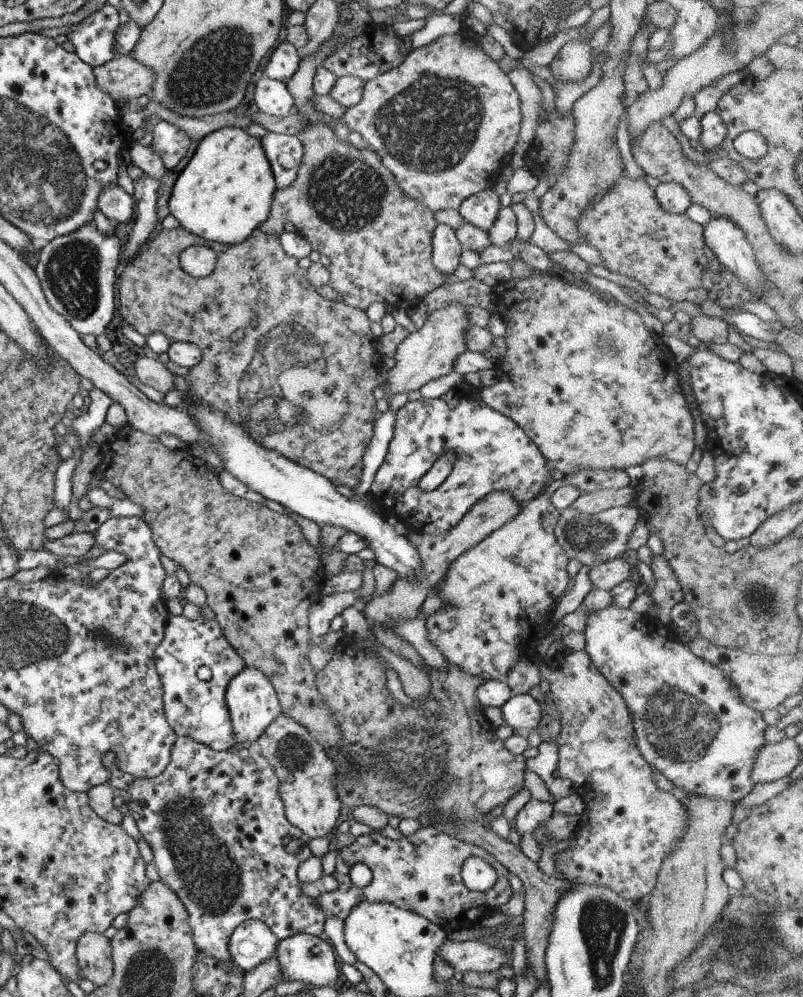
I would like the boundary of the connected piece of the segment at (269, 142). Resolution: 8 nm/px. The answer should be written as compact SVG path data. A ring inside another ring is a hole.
M268 133L259 138L269 161L276 190L286 189L296 177L302 157L302 144L295 135Z

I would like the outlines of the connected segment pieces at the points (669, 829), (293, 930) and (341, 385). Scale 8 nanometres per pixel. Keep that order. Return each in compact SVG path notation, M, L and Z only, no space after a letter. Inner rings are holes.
M568 651L553 659L552 664L555 672L551 674L551 684L545 687L560 718L560 733L554 740L558 756L556 771L572 782L572 790L585 802L571 844L553 855L554 874L575 883L607 887L631 903L645 900L655 886L663 859L678 844L688 826L688 810L675 792L662 791L655 785L653 768L635 748L632 720L624 700L592 665L587 653Z
M176 737L175 742L170 748L167 766L164 766L164 769L157 776L149 778L135 777L131 779L124 790L127 792L127 801L125 803L127 804L128 812L135 821L142 840L145 840L151 849L153 863L155 868L157 868L160 881L177 895L177 898L185 907L188 914L188 923L192 930L192 939L197 950L203 951L208 957L213 957L222 960L228 965L233 965L227 948L229 935L237 925L249 919L263 921L279 941L297 933L315 936L321 934L326 916L311 897L303 894L301 889L299 889L298 880L296 879L296 868L301 862L306 861L312 855L307 848L310 838L298 828L289 824L289 821L285 818L282 800L278 793L277 777L257 747L239 748L239 750L234 750L233 752L213 751L208 746L194 740L192 741L190 738ZM289 835L300 838L301 842L303 842L303 848L297 854L287 854L282 847L282 838Z
M159 228L154 236L145 243L143 248L131 258L124 262L124 267L118 270L119 279L119 314L125 318L141 336L147 337L153 332L161 332L170 342L181 341L197 346L201 351L201 358L197 365L189 369L185 376L187 392L192 401L209 405L212 409L220 410L227 415L235 424L242 425L247 434L250 434L255 442L281 453L289 460L300 464L307 469L324 476L335 487L337 485L347 486L354 489L360 481L362 471L362 456L370 438L372 437L373 418L375 409L375 397L380 384L377 370L373 367L379 358L379 342L369 332L369 322L364 311L344 305L341 300L332 301L322 298L309 284L305 277L305 271L297 267L297 259L285 254L278 240L273 235L263 235L258 229L253 229L251 234L241 242L234 245L222 245L216 242L206 241L204 238L196 237L184 228L175 229ZM191 245L201 245L210 248L216 256L216 263L211 274L196 279L189 276L178 263L179 253Z

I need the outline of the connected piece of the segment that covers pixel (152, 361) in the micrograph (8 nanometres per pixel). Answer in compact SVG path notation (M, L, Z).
M146 351L134 360L132 371L141 384L151 386L157 392L165 394L174 387L172 374L156 359L155 355Z

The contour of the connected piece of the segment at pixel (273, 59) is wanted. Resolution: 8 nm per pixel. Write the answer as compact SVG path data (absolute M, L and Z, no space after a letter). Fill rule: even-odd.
M284 41L271 52L262 72L272 79L287 80L298 69L300 61L299 52L291 43Z

